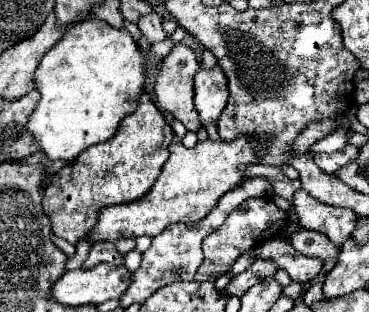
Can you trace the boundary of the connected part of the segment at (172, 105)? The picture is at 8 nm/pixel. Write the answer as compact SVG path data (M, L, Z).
M175 43L171 53L163 59L163 65L159 69L157 83L155 83L155 97L157 97L159 107L163 111L167 111L171 117L179 119L187 127L187 131L197 131L201 127L197 109L193 105L193 77L195 77L197 69L199 69L199 61L197 61L195 53L187 45Z

